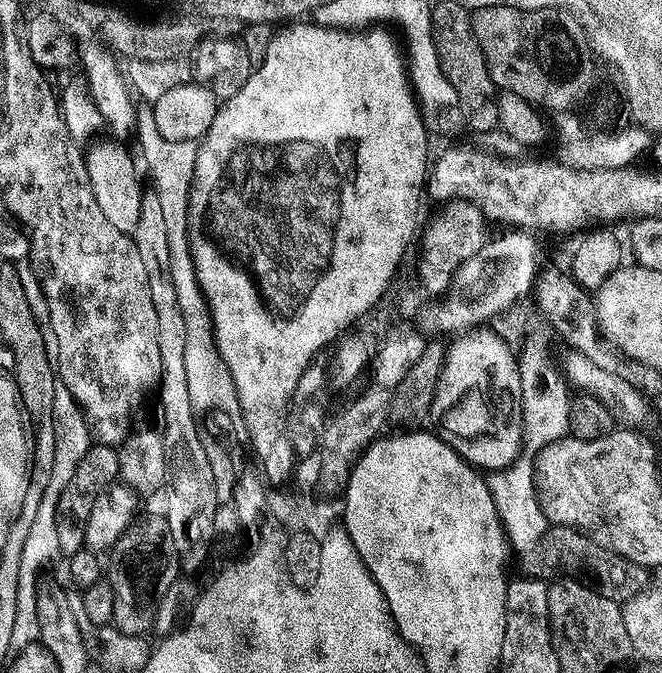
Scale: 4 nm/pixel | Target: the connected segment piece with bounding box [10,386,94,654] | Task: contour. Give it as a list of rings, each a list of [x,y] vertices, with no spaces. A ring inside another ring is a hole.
[[[58,386],[52,395],[52,432],[56,436],[54,454],[50,474],[42,498],[34,507],[34,522],[30,522],[30,530],[26,533],[26,542],[22,542],[22,558],[15,565],[14,583],[16,586],[16,609],[14,610],[14,630],[10,634],[10,646],[13,653],[20,653],[23,648],[37,643],[38,634],[38,598],[40,592],[40,571],[60,556],[58,550],[58,498],[62,498],[62,490],[66,490],[66,482],[78,470],[78,462],[86,458],[89,448],[94,443],[90,425],[84,418],[84,412],[74,402],[70,390]]]

